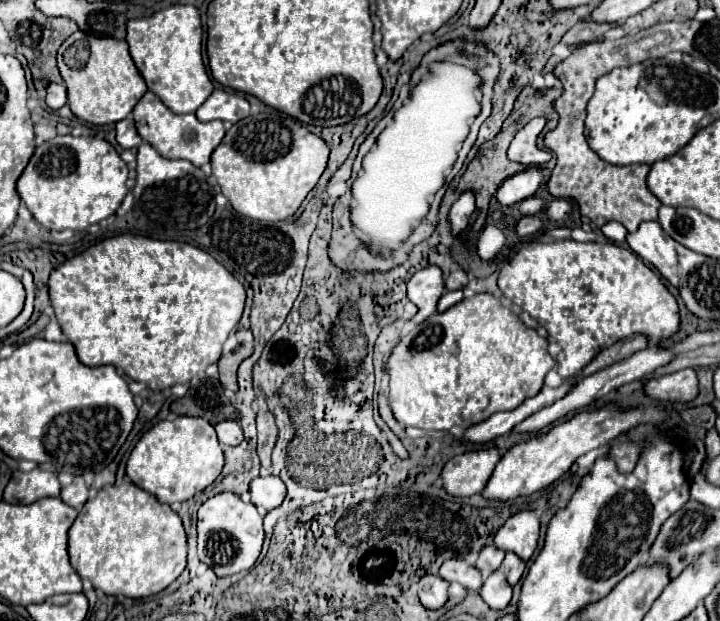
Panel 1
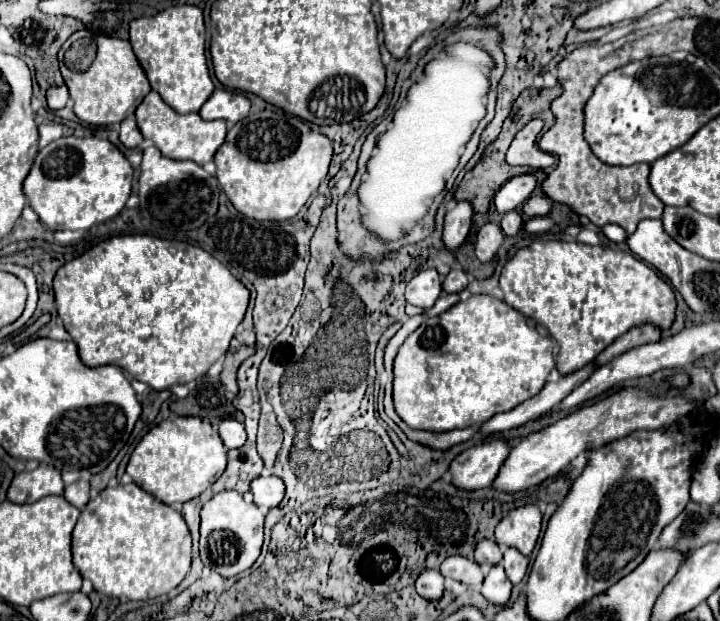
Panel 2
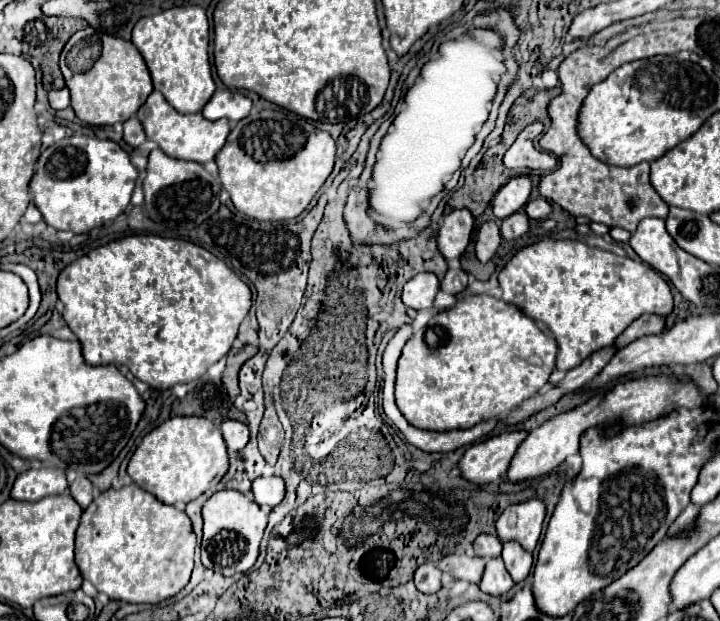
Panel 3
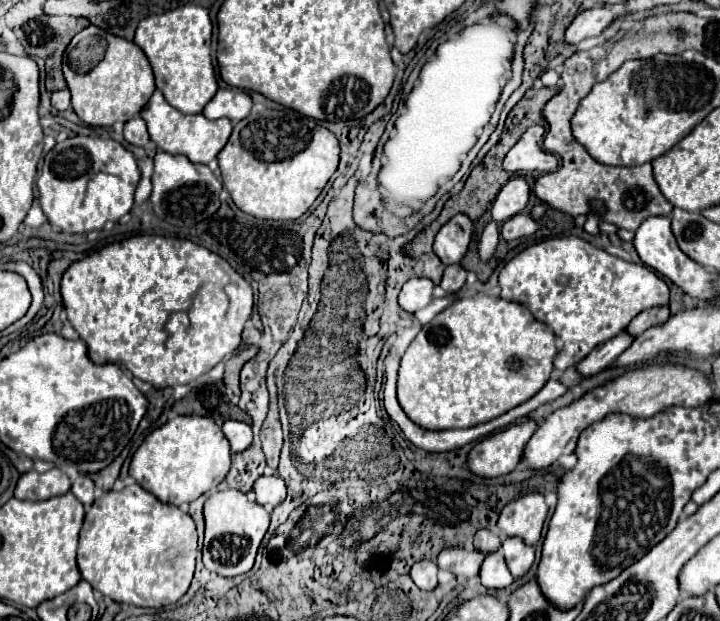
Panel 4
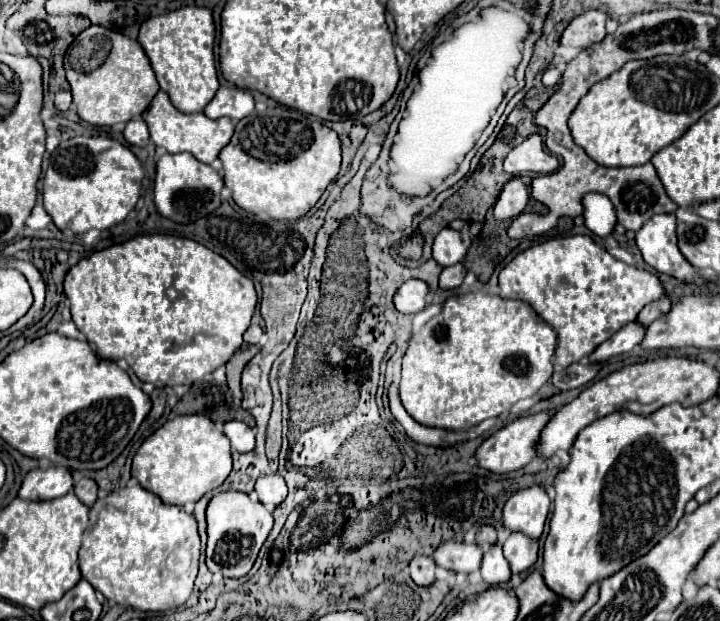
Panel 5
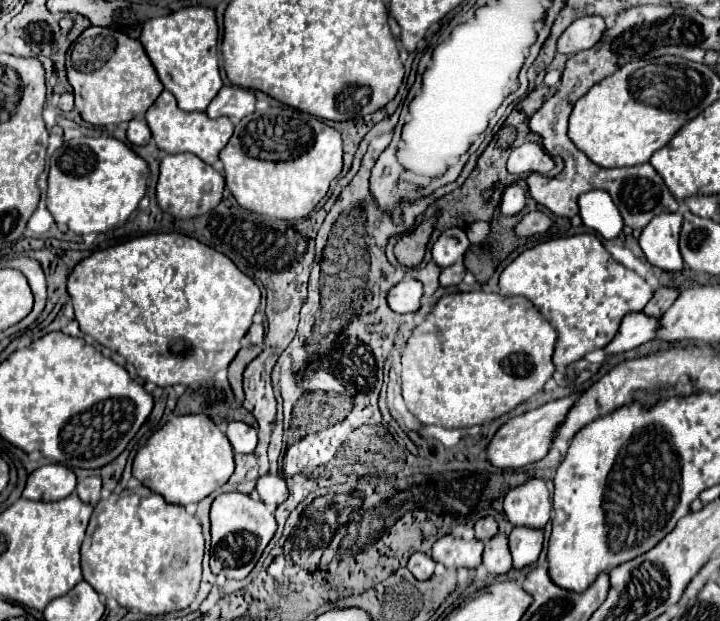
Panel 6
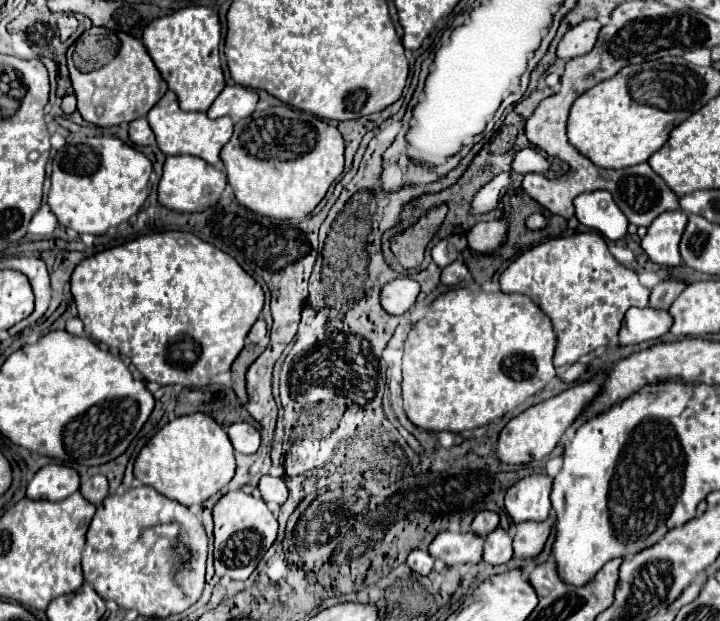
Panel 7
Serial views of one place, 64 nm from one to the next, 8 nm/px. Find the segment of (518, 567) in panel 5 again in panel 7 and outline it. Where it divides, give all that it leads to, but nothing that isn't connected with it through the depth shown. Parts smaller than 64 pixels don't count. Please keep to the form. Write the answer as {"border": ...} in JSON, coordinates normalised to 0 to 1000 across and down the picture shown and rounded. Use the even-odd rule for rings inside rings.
{"border":[[[769,828],[758,841],[725,841],[714,853],[714,892],[722,899],[742,899],[753,889],[764,853],[769,844]]]}

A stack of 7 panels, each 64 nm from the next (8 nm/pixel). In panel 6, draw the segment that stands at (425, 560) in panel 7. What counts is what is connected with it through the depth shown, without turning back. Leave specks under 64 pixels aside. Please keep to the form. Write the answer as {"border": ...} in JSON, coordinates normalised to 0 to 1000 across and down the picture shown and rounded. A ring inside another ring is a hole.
{"border":[[[578,889],[567,902],[567,918],[581,931],[581,934],[594,934],[603,921],[603,902],[594,892]]]}

